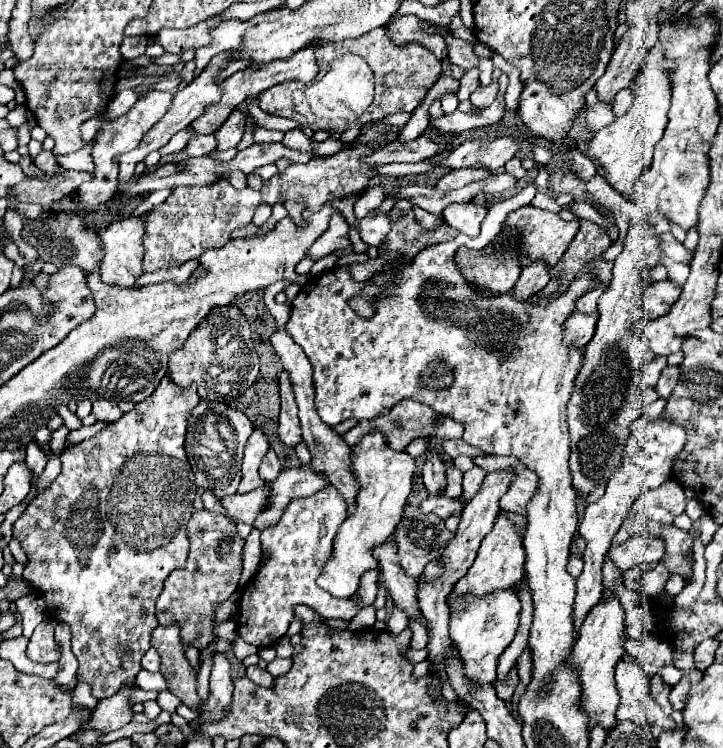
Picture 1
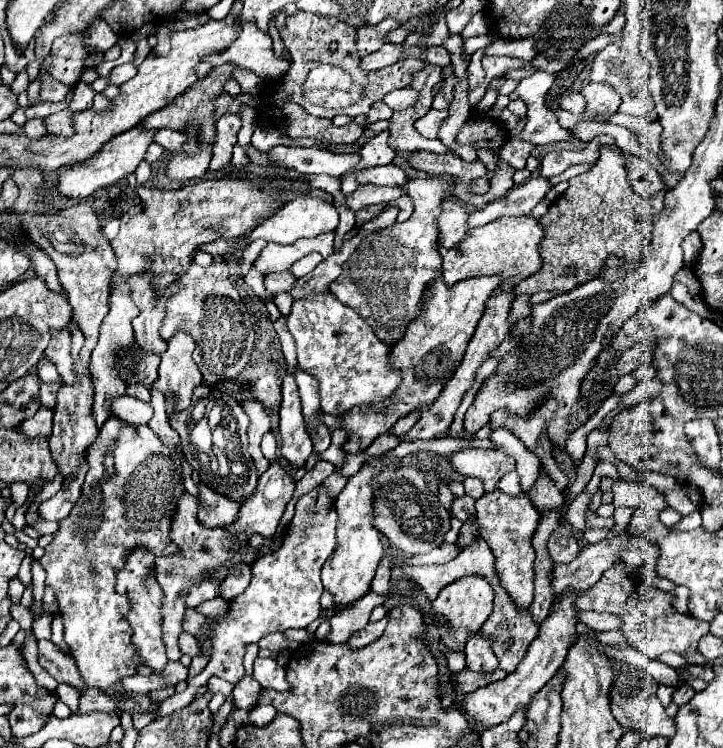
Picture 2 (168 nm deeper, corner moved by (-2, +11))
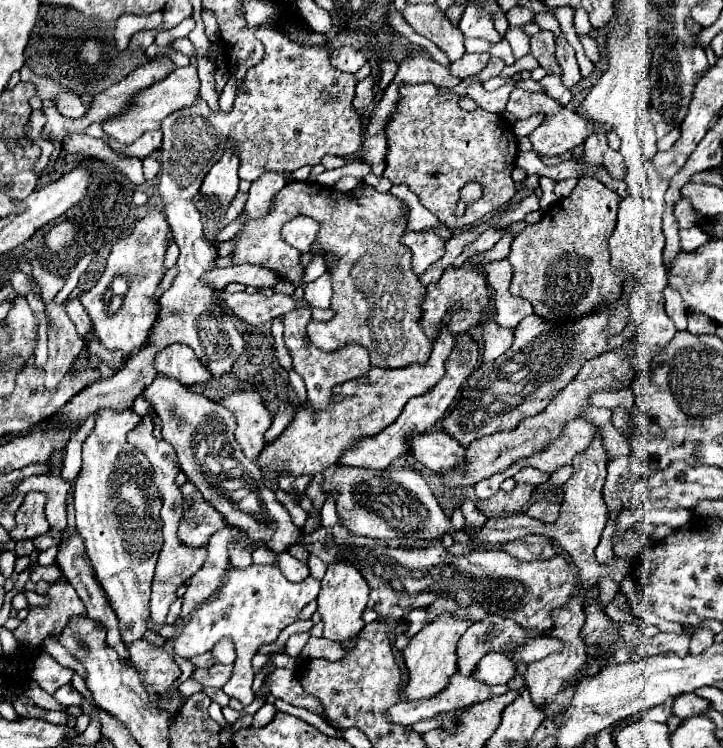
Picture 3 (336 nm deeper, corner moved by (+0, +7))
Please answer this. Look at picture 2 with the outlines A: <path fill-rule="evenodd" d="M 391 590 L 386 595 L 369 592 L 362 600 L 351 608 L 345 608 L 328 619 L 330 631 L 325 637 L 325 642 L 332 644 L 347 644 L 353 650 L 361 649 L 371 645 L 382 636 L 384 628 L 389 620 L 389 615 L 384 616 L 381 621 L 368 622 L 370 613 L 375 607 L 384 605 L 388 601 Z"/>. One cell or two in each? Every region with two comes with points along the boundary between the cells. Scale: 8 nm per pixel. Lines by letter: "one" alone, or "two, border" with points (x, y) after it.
A: two, border (368, 622), (355, 630), (345, 642)

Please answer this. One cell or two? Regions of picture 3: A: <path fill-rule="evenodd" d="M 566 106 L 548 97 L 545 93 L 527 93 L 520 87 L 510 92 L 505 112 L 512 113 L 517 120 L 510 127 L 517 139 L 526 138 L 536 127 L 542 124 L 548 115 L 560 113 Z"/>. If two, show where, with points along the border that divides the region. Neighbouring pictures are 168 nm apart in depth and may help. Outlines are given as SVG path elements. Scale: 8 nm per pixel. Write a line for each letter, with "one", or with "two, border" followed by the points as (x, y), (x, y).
A: two, border (546, 115), (543, 112), (537, 112), (529, 117), (517, 119)

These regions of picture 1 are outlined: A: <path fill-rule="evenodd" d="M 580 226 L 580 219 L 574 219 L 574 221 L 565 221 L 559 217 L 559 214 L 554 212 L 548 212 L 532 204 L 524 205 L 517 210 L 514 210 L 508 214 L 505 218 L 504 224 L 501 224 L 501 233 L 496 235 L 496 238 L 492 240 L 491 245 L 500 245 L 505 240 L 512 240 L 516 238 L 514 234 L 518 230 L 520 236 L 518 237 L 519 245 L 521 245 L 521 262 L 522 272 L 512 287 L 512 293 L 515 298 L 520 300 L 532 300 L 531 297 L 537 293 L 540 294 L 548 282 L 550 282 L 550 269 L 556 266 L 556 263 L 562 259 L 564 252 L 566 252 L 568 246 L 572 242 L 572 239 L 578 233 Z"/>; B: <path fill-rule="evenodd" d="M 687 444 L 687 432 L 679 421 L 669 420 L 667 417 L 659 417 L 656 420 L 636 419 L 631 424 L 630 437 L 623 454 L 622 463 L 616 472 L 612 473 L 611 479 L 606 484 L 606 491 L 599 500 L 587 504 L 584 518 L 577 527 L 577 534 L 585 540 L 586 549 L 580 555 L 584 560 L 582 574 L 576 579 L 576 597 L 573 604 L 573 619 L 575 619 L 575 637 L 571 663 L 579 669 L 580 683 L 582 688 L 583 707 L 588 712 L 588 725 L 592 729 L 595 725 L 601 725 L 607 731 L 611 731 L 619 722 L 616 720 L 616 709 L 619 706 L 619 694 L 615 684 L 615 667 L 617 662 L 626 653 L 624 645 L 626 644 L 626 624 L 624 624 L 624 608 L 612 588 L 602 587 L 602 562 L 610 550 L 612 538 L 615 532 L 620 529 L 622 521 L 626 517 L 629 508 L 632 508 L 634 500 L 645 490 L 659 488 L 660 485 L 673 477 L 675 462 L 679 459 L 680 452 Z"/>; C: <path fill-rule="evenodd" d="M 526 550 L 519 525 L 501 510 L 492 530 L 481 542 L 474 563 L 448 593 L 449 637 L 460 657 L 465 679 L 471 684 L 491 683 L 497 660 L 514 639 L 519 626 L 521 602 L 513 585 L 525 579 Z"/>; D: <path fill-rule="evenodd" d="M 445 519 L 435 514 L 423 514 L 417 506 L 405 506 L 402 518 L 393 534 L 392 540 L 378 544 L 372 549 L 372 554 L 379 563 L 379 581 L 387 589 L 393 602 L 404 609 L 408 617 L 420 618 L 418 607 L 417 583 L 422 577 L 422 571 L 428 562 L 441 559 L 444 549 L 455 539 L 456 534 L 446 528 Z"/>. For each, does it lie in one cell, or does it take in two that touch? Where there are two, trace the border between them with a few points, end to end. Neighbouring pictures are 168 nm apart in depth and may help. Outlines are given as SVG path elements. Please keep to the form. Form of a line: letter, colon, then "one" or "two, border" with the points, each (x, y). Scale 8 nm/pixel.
A: two, border (551, 266), (541, 258), (523, 267)
B: two, border (603, 588), (599, 599), (585, 614), (578, 628), (577, 637)
C: two, border (512, 589), (498, 588), (481, 595), (460, 594), (453, 591)
D: two, border (393, 539), (402, 570), (417, 581)

